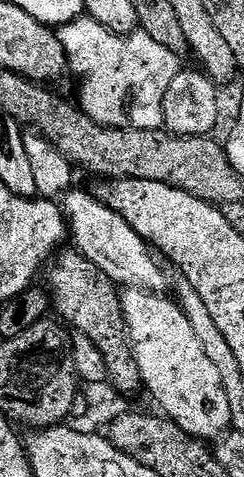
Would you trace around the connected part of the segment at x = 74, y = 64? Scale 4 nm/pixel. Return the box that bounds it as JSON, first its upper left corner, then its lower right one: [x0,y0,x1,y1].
[60,18,178,130]

